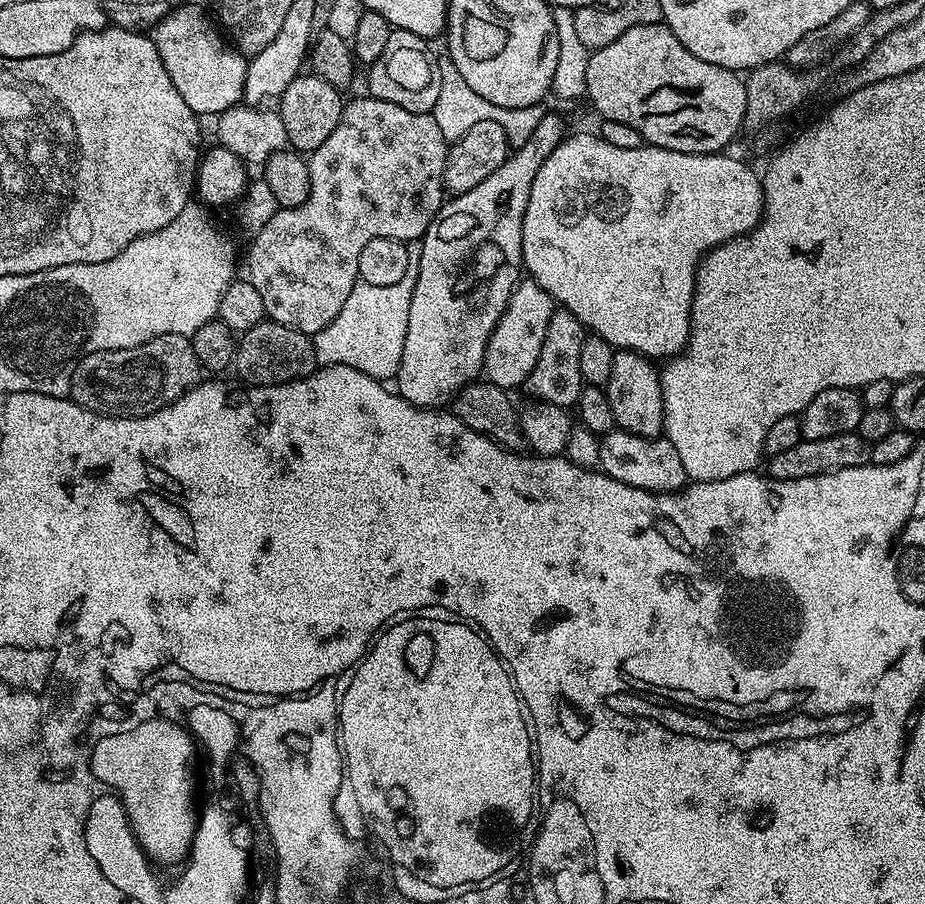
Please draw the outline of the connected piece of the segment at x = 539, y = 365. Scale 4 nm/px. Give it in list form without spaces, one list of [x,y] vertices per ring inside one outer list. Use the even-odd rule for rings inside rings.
[[[557,307],[553,311],[550,318],[550,326],[546,326],[546,339],[542,342],[542,354],[538,358],[538,362],[534,366],[531,374],[525,378],[522,385],[523,391],[528,391],[533,401],[542,404],[553,404],[559,408],[571,409],[578,402],[578,398],[582,394],[585,383],[582,378],[582,365],[580,365],[579,357],[582,355],[582,342],[586,335],[584,323],[578,318],[574,318],[574,314],[570,314],[565,308]]]

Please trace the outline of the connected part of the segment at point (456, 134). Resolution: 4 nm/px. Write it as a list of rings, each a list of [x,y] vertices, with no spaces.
[[[447,54],[439,55],[437,60],[441,71],[442,85],[438,90],[438,99],[430,114],[438,123],[438,128],[445,141],[449,144],[457,143],[465,136],[467,130],[470,130],[475,123],[482,121],[496,122],[498,126],[502,127],[511,147],[520,147],[529,140],[530,135],[538,128],[539,122],[544,117],[546,110],[543,105],[535,104],[534,106],[512,108],[496,106],[470,89],[462,74],[458,73],[457,66]]]

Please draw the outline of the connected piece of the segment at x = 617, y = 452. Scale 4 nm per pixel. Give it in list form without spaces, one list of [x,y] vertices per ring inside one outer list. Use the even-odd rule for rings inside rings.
[[[613,430],[599,437],[600,463],[599,471],[605,472],[618,482],[638,486],[647,492],[678,492],[685,487],[689,479],[688,471],[678,458],[678,450],[666,438],[649,438],[633,432]]]

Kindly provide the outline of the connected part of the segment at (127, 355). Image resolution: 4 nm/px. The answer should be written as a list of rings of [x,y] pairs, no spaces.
[[[162,334],[133,348],[95,352],[82,358],[72,375],[70,396],[77,404],[103,416],[145,416],[173,404],[201,380],[202,369],[191,339]]]

